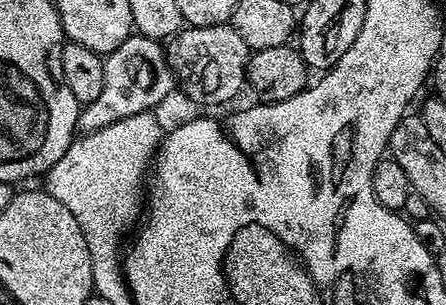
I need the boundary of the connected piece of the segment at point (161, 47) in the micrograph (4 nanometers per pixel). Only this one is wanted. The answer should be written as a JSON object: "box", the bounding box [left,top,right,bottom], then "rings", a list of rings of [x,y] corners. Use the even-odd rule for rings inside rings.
{"box":[77,35,175,134],"rings":[[[130,35],[118,49],[111,51],[105,57],[103,67],[103,91],[95,103],[82,108],[79,119],[77,120],[78,130],[82,134],[94,133],[103,127],[111,127],[111,123],[119,123],[119,119],[131,119],[131,115],[139,115],[156,110],[156,105],[161,105],[173,93],[175,78],[173,69],[169,66],[167,49],[164,44],[150,37],[140,35]]]}

